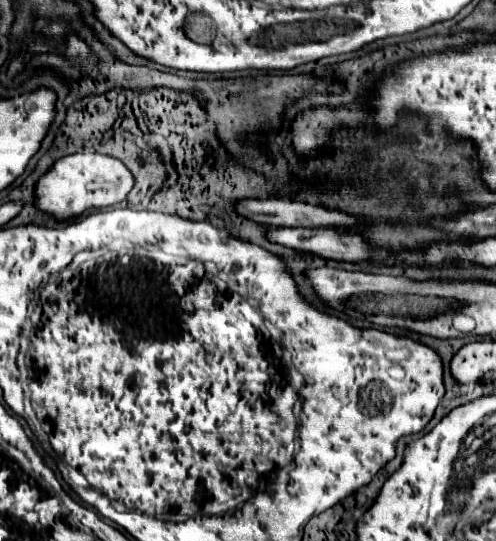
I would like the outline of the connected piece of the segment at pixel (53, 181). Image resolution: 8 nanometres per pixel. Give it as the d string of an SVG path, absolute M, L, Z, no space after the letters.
M100 153L68 155L58 159L50 167L50 171L36 181L34 207L38 211L52 215L58 221L68 221L72 217L82 215L84 211L112 207L124 201L132 187L134 187L134 177L122 161Z

